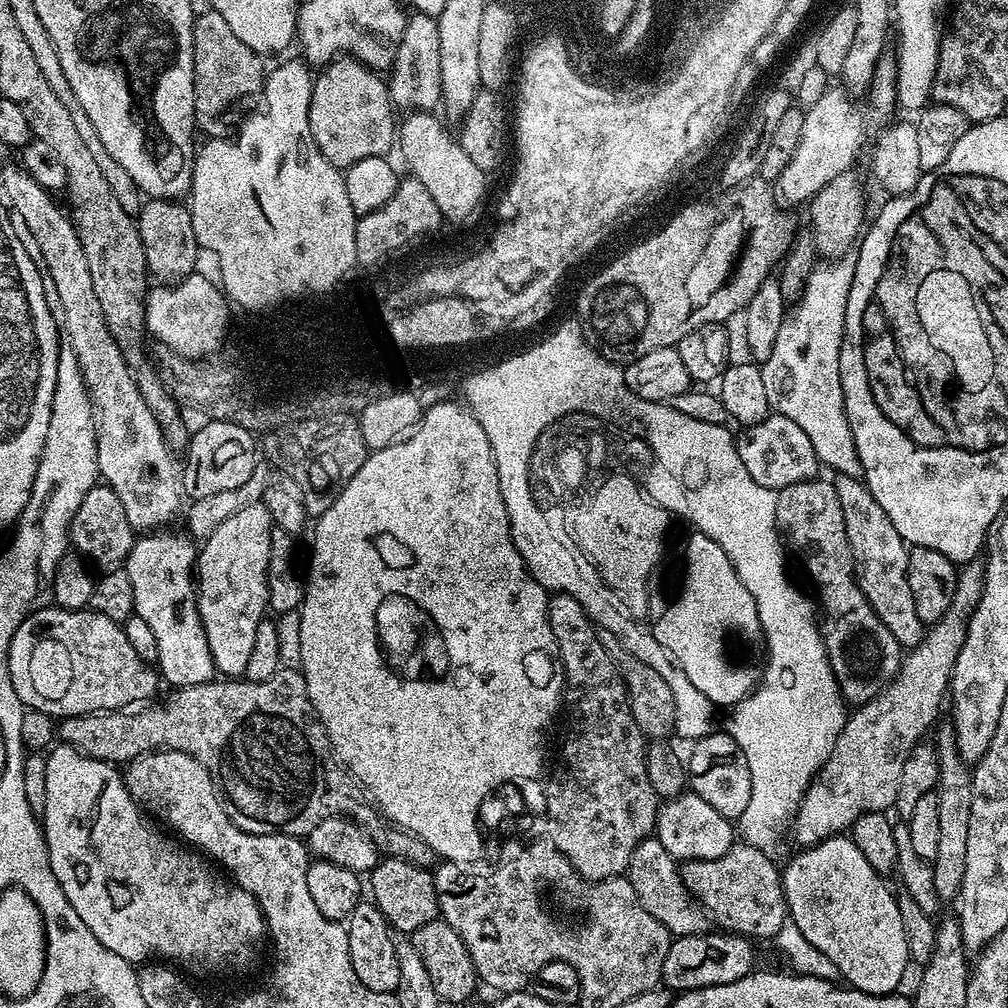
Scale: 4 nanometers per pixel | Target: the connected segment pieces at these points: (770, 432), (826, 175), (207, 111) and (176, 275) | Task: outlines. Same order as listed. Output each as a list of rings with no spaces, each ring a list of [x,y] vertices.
[[[769,414],[762,422],[736,436],[738,458],[742,458],[742,466],[746,466],[750,478],[758,482],[758,486],[779,490],[786,486],[794,486],[798,482],[817,479],[822,465],[814,454],[814,442],[806,438],[806,430],[798,426],[798,422],[790,422],[790,418]]]
[[[829,87],[827,92],[822,94],[822,98],[808,106],[803,113],[804,121],[801,122],[797,148],[786,168],[774,181],[775,191],[783,203],[784,200],[788,204],[811,201],[812,197],[818,194],[818,190],[826,186],[826,182],[834,182],[838,174],[853,167],[852,163],[860,152],[864,138],[864,128],[860,125],[860,116],[856,113],[855,106],[844,100],[845,93],[837,88]]]
[[[211,10],[201,12],[193,19],[194,34],[194,106],[196,107],[196,126],[201,133],[209,132],[212,138],[225,135],[224,124],[216,120],[228,112],[231,104],[244,100],[247,96],[263,93],[266,75],[265,57],[250,50],[246,42],[235,36],[234,30],[222,14]]]
[[[174,200],[143,201],[136,228],[140,231],[142,246],[146,250],[149,273],[160,282],[179,282],[193,275],[196,259],[202,256],[202,249],[196,241],[192,213],[183,203]]]

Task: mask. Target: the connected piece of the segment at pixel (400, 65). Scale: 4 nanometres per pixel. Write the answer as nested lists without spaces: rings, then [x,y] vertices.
[[[413,11],[408,16],[406,30],[402,32],[402,43],[398,45],[398,54],[394,54],[394,62],[386,76],[388,93],[397,109],[432,112],[441,107],[442,54],[440,48],[437,17]]]

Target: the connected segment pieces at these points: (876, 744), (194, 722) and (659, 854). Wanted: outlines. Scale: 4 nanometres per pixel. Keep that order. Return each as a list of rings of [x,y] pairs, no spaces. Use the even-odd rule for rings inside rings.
[[[969,562],[959,569],[954,586],[954,598],[946,610],[944,617],[931,625],[925,633],[922,643],[911,649],[903,657],[896,679],[876,696],[875,700],[867,700],[859,705],[844,723],[844,729],[836,739],[836,745],[828,760],[824,763],[822,774],[808,785],[800,805],[796,807],[796,815],[790,821],[792,836],[800,846],[811,846],[827,840],[833,834],[844,834],[851,829],[855,820],[864,812],[887,813],[895,805],[898,798],[898,782],[902,782],[902,766],[906,766],[906,758],[916,744],[921,743],[924,731],[937,723],[936,715],[940,712],[940,703],[945,703],[952,683],[952,671],[956,665],[958,654],[966,642],[968,620],[982,598],[984,585],[984,565],[980,562]]]
[[[279,667],[268,681],[213,678],[198,684],[186,684],[172,690],[161,704],[152,702],[135,710],[66,716],[59,721],[58,736],[63,743],[71,744],[87,756],[109,762],[136,760],[145,752],[185,752],[212,775],[230,805],[232,821],[242,830],[304,838],[314,830],[314,826],[318,826],[318,822],[331,816],[347,816],[363,827],[385,857],[431,869],[438,860],[436,852],[430,850],[422,838],[385,819],[372,797],[336,757],[330,738],[308,697],[304,673],[292,668]]]
[[[649,838],[634,850],[634,854],[628,863],[626,878],[630,886],[634,886],[634,894],[638,894],[638,902],[666,926],[666,930],[671,932],[673,937],[689,936],[699,932],[709,931],[710,917],[684,888],[684,883],[678,871],[677,861],[672,859],[672,855],[662,846],[662,842],[655,838]]]

